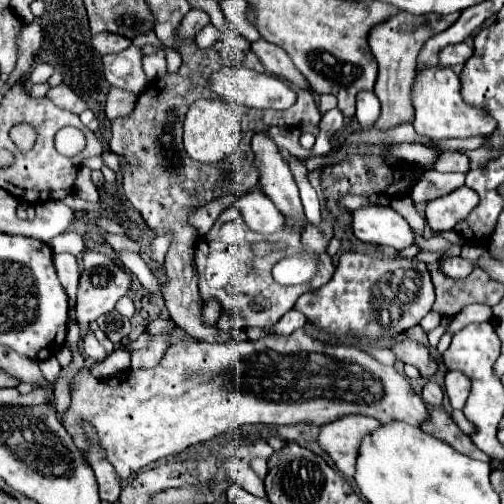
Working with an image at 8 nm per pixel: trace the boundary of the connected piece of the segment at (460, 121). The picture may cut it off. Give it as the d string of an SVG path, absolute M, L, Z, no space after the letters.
M423 67L413 83L411 101L415 109L413 127L419 135L427 135L431 139L445 139L445 137L473 137L473 135L489 135L495 123L485 115L485 111L477 107L469 107L461 99L461 85L459 77L449 67Z

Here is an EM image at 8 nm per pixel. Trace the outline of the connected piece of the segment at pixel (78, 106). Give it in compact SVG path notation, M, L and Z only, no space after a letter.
M61 83L61 85L57 85L57 87L51 87L51 89L47 91L47 99L49 99L51 103L55 103L57 107L61 107L61 109L65 109L65 111L71 111L71 113L75 113L75 115L79 115L81 111L87 109L85 103L83 103L83 99L77 97L65 83Z

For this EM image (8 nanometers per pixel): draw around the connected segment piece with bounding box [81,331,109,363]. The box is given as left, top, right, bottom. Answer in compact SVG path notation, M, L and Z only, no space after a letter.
M89 331L83 339L81 339L81 343L83 343L83 353L93 361L93 363L101 363L103 359L107 359L107 351L105 351L105 347L95 339L95 335Z

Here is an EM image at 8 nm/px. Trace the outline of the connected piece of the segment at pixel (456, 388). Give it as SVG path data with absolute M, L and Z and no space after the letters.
M449 371L445 377L445 391L449 395L453 409L463 409L465 399L469 395L469 379L459 371Z

